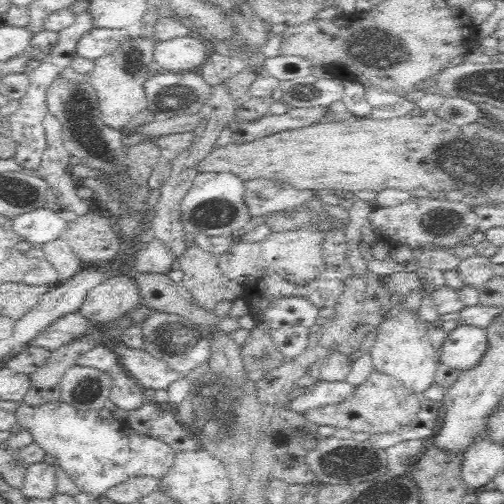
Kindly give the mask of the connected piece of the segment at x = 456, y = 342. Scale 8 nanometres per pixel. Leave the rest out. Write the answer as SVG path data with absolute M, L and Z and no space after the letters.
M459 324L447 334L439 348L439 357L442 364L447 364L456 370L466 370L485 351L486 334L482 328Z

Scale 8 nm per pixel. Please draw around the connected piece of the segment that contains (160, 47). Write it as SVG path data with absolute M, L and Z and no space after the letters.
M184 35L157 42L153 50L153 66L163 73L190 71L208 57L209 48L194 35Z

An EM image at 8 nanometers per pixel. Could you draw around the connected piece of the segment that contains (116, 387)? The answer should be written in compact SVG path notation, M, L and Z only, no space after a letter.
M118 366L108 371L112 377L110 400L124 410L136 410L149 399L146 391Z

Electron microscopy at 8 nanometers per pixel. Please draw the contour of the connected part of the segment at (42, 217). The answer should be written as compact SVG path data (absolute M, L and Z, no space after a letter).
M40 208L12 218L12 231L32 246L44 246L61 238L67 223L58 213Z

